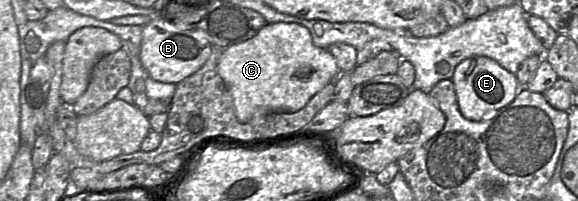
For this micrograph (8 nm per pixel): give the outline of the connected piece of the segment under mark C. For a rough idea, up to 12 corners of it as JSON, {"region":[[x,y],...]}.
{"region":[[297,23],[225,48],[241,123],[296,112],[340,73]]}

